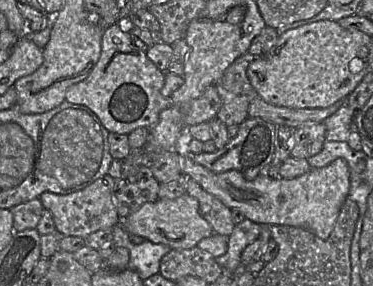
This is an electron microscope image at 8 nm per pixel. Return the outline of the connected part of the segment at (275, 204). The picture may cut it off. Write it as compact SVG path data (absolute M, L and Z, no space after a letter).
M183 150L182 173L230 209L239 209L245 218L255 223L304 228L323 240L330 236L350 193L350 169L342 158L292 179L276 179L262 173L249 181L237 170L213 172L195 163L191 153Z

